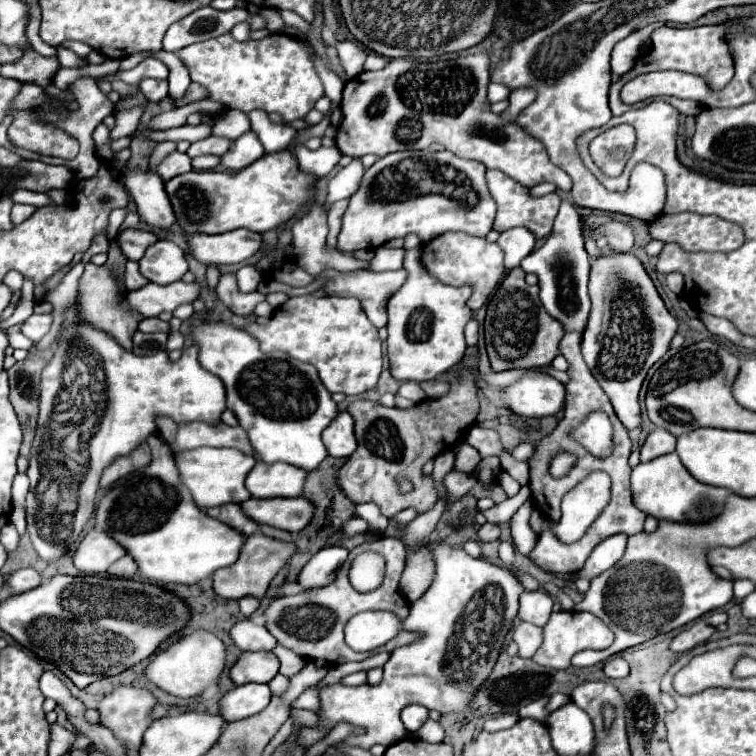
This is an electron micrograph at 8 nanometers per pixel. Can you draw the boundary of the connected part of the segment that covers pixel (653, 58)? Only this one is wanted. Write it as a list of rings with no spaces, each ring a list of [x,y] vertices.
[[[705,25],[705,27],[687,27],[687,29],[673,29],[673,27],[659,27],[651,35],[651,47],[643,53],[643,57],[637,59],[635,67],[625,73],[617,83],[609,89],[609,107],[613,113],[625,113],[627,105],[621,103],[619,91],[621,87],[637,75],[659,70],[679,69],[689,71],[705,79],[705,83],[713,89],[721,89],[727,85],[727,81],[733,77],[733,59],[729,55],[727,47],[727,25]]]

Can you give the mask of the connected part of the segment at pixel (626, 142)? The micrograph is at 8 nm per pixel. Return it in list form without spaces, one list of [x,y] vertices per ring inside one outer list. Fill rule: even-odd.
[[[628,124],[615,126],[593,139],[591,157],[597,167],[611,177],[617,177],[629,157],[633,155],[636,143],[636,133]]]

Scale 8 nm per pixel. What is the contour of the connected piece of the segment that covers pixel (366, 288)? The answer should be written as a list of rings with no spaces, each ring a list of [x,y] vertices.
[[[405,269],[385,273],[325,271],[323,275],[331,277],[331,281],[323,287],[327,295],[359,299],[365,315],[377,329],[387,325],[387,301],[395,291],[399,291],[399,287],[407,279]]]

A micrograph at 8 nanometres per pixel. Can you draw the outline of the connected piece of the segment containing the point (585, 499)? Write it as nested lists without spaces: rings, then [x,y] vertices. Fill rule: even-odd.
[[[593,471],[593,473],[587,475],[587,479],[583,479],[577,487],[573,487],[573,491],[569,491],[569,493],[565,495],[565,499],[563,499],[561,503],[562,516],[557,523],[553,523],[551,519],[543,517],[538,511],[533,511],[529,525],[531,525],[531,529],[533,529],[535,533],[541,533],[541,531],[545,531],[545,529],[549,529],[549,531],[553,531],[553,533],[557,535],[557,539],[561,539],[563,543],[573,543],[573,541],[581,539],[581,535],[585,535],[587,527],[601,515],[601,511],[603,511],[609,503],[610,492],[611,479],[609,479],[609,475],[603,473],[603,471]]]

